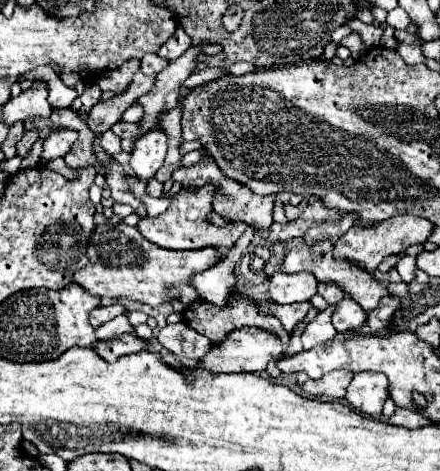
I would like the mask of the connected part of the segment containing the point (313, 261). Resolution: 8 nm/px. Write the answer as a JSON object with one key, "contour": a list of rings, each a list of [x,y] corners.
{"contour":[[[319,240],[315,244],[307,244],[307,242],[299,242],[295,248],[291,248],[281,264],[279,264],[279,272],[285,274],[293,274],[293,272],[311,272],[319,282],[329,282],[335,286],[341,286],[341,290],[345,290],[345,296],[349,296],[351,300],[355,300],[365,312],[373,310],[381,298],[391,296],[389,292],[389,280],[377,280],[375,274],[367,272],[363,266],[359,268],[355,262],[349,262],[345,258],[335,258],[333,256],[333,242],[327,240]]]}

